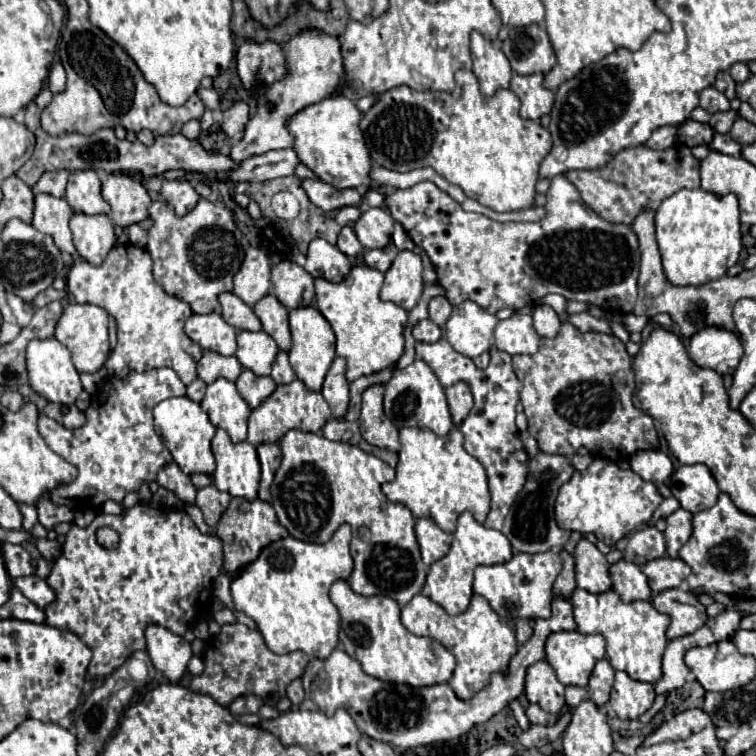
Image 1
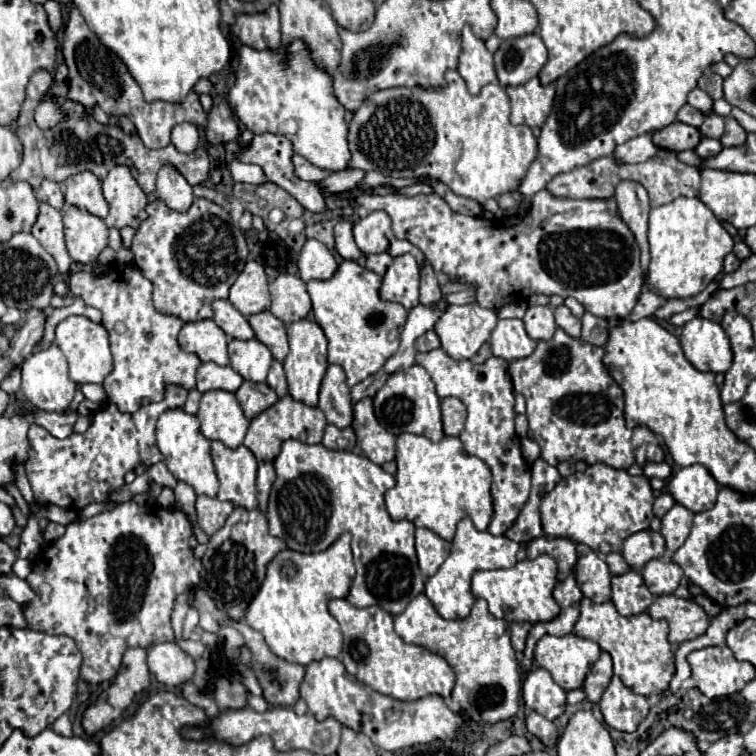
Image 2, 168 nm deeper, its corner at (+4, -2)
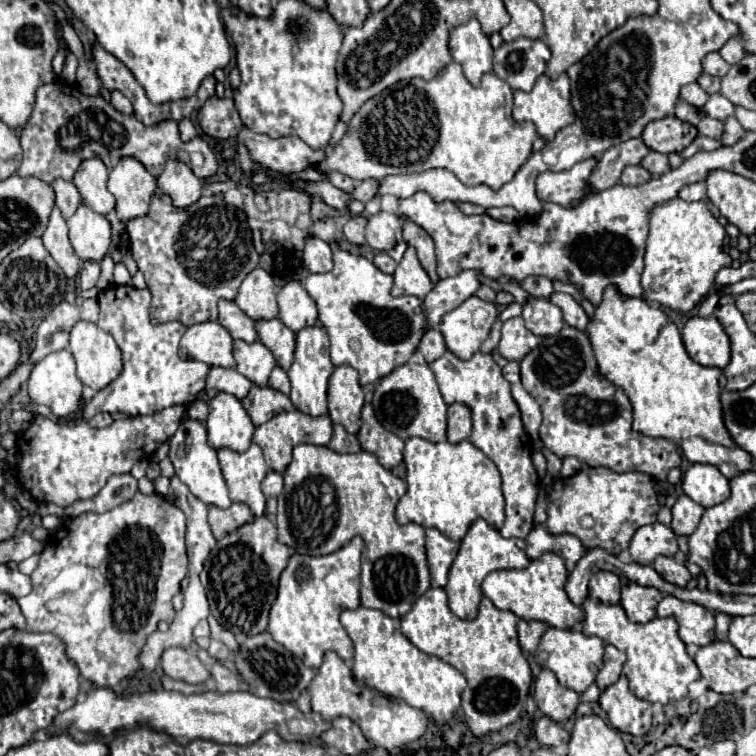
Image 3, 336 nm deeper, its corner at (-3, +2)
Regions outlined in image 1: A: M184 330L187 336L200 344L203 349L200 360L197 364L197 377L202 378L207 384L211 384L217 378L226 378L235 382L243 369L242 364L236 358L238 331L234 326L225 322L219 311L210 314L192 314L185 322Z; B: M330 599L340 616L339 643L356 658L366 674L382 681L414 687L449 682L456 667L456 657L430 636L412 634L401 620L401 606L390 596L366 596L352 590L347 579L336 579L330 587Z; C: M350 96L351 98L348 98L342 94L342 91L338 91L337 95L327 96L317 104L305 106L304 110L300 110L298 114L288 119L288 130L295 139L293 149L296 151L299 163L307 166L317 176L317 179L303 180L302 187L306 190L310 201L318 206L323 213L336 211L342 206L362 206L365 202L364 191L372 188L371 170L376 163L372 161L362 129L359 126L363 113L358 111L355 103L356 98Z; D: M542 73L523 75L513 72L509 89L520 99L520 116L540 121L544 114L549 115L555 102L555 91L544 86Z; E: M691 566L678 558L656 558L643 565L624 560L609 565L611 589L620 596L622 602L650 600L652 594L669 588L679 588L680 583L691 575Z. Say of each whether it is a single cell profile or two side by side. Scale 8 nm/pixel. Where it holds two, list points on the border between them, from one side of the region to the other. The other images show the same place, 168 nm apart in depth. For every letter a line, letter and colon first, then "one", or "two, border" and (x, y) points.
A: two, border (203, 351), (211, 349), (224, 355), (234, 355)
B: one
C: two, border (317, 179), (339, 189), (360, 188), (364, 190)
D: one
E: two, border (641, 565), (640, 569), (652, 593)

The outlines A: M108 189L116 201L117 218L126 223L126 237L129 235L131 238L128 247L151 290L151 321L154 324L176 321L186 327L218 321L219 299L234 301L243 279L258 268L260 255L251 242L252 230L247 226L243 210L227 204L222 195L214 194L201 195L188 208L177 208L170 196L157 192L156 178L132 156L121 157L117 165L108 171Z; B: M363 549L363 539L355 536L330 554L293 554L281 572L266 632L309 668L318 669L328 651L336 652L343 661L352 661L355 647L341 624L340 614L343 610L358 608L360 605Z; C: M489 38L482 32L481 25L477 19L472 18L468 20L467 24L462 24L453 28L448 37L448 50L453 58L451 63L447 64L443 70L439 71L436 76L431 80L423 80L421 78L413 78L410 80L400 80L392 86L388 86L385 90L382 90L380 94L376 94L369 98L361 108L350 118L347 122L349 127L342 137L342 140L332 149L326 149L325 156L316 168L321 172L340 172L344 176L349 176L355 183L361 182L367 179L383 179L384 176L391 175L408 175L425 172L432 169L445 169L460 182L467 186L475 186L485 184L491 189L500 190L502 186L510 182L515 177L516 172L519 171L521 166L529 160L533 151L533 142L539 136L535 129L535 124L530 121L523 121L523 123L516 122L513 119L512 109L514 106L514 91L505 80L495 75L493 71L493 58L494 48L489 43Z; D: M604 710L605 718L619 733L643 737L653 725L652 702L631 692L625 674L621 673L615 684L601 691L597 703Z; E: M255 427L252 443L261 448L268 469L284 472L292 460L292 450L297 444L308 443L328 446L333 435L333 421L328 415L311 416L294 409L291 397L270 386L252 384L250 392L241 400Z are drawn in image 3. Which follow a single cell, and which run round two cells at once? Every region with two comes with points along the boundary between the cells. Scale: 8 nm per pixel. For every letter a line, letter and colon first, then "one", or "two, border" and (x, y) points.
A: two, border (156, 191), (150, 198), (148, 212), (125, 222)
B: one
C: two, border (453, 61), (460, 65), (466, 79), (475, 86), (491, 71)
D: one
E: two, border (293, 409), (278, 411), (256, 426)

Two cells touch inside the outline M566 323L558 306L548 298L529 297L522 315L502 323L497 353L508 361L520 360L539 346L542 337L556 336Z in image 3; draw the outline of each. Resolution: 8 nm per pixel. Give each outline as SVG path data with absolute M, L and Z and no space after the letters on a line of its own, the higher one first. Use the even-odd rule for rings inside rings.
M529 297L523 305L522 318L526 328L540 337L556 336L566 325L562 310L544 297Z
M519 315L502 323L501 338L496 351L508 361L520 363L528 352L539 346L541 339L542 337L526 328L522 315Z

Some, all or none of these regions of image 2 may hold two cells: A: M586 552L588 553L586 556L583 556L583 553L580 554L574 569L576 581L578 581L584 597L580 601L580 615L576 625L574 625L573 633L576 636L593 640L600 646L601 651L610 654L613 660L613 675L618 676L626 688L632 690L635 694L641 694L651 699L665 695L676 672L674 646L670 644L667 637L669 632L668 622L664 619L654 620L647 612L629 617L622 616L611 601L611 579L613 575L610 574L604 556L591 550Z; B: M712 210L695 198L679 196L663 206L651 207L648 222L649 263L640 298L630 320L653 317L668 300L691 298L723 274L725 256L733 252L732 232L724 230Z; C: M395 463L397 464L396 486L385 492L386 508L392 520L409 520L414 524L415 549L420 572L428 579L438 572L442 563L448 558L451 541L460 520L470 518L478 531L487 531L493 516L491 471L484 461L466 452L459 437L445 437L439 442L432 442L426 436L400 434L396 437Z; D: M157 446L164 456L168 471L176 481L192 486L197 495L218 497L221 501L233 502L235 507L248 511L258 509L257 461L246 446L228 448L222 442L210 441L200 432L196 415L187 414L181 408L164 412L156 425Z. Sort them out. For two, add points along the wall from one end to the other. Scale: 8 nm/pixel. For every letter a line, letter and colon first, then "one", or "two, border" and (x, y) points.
A: two, border (584, 597), (588, 597), (598, 603), (610, 601)
B: two, border (645, 282), (652, 291), (667, 300)
C: two, border (415, 529), (417, 527), (427, 527), (442, 538), (450, 541)
D: two, border (211, 441), (210, 455), (218, 480), (217, 496)

